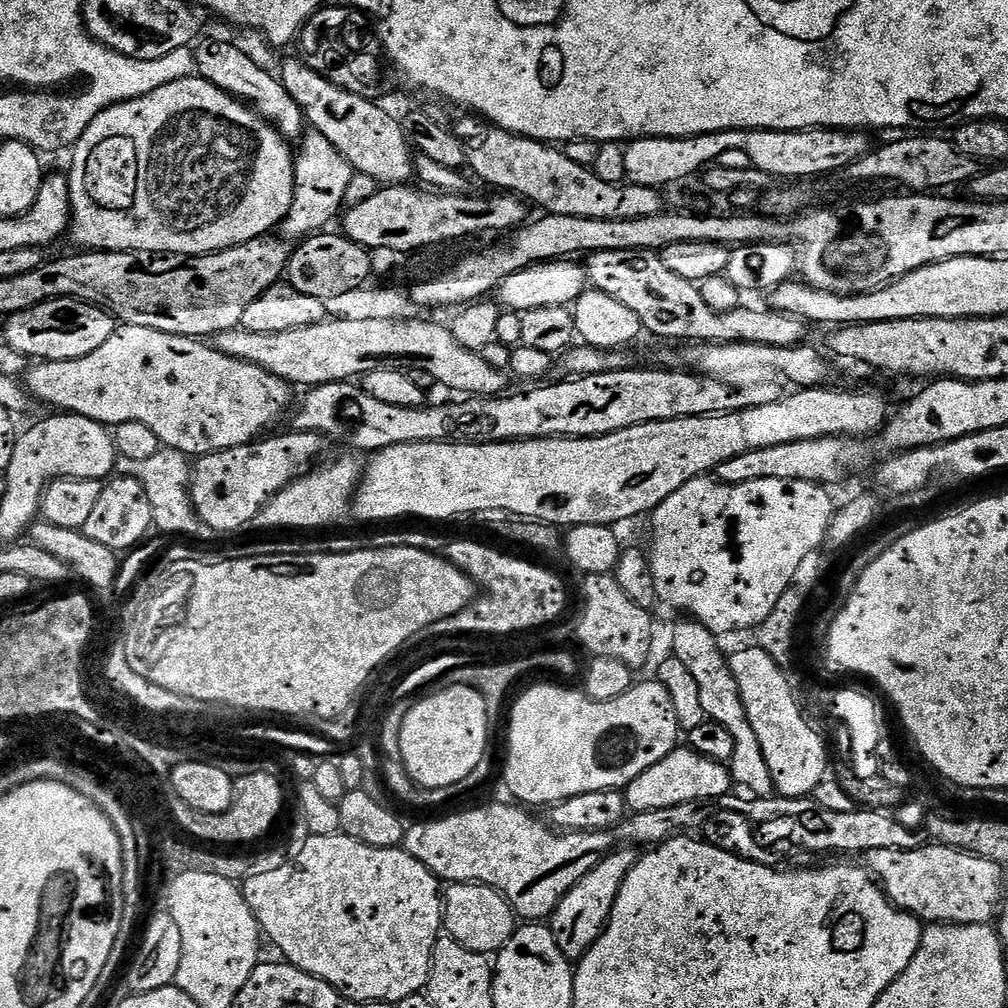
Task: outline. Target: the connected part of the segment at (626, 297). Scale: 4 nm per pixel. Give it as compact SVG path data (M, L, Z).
M602 250L593 252L587 257L586 271L588 284L602 294L610 294L610 298L618 298L622 306L634 310L640 319L640 327L645 333L653 332L661 336L664 342L715 342L717 344L729 344L730 342L752 342L765 344L766 346L786 346L799 348L805 343L808 336L809 321L800 316L791 316L785 312L773 312L765 310L759 312L756 308L741 306L730 312L715 312L702 302L702 294L699 287L693 281L686 278L678 278L674 270L662 262L662 258L656 252L646 250Z

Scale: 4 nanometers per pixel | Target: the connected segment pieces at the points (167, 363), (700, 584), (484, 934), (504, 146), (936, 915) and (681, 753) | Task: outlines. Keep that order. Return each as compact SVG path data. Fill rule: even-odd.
M120 324L116 327L114 334L110 334L110 338L106 338L106 342L102 342L102 346L98 346L98 350L94 350L94 354L86 354L86 358L46 360L33 363L26 373L26 388L33 397L36 395L42 403L49 404L52 407L49 409L59 410L64 414L85 416L105 426L140 422L148 426L157 435L163 447L173 448L175 452L180 452L189 458L199 458L212 452L230 450L232 447L242 446L263 437L269 431L267 428L271 424L278 423L288 407L290 407L289 409L293 407L292 392L294 392L293 385L287 384L285 380L274 374L270 374L270 370L262 370L262 366L254 366L250 362L242 362L241 360L235 360L232 356L222 354L217 348L212 347L211 343L205 342L203 339L195 336L166 334L162 330L150 330L150 326L130 326L129 324Z
M705 474L686 482L650 514L650 559L657 601L668 608L685 608L689 617L706 625L717 638L724 638L727 632L758 629L792 585L802 562L827 541L834 515L834 503L828 492L831 491L822 484L782 478L723 484Z
M448 884L442 896L444 918L442 928L466 950L485 954L499 953L516 933L518 917L505 896L485 884Z
M469 115L469 128L459 133L460 141L464 147L464 158L471 175L477 181L485 180L489 189L499 190L504 194L520 197L529 205L544 208L545 213L553 216L569 216L570 218L594 218L595 220L633 220L634 218L650 218L658 216L665 211L666 204L659 191L637 184L611 184L602 182L598 174L594 174L591 168L578 166L566 158L566 154L559 147L544 144L541 140L531 140L525 136L519 136L513 132L507 132L491 124L483 116Z
M935 842L919 848L870 850L862 860L888 899L921 922L992 924L1002 911L1005 869L992 860Z
M677 746L673 752L666 754L662 762L654 762L650 770L642 770L634 782L623 789L624 800L633 813L650 810L666 810L683 804L704 804L712 800L719 801L733 791L732 773L728 764L719 764L716 760L706 758L687 746Z

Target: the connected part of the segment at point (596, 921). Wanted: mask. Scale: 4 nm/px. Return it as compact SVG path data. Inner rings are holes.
M620 846L611 852L586 878L582 878L573 888L558 902L558 906L552 911L550 927L554 934L554 942L558 942L558 950L566 954L566 958L573 962L579 962L587 952L598 942L598 938L604 933L604 927L608 925L610 914L614 910L614 902L622 890L622 882L626 882L626 874L636 865L638 852L632 846Z

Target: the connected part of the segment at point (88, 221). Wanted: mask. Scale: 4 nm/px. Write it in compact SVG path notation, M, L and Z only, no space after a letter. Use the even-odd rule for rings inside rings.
M197 74L178 78L178 82L168 82L150 90L142 98L127 100L104 108L86 126L82 138L71 149L72 169L66 172L68 178L68 206L70 209L70 237L80 250L97 252L158 252L170 256L205 256L207 252L221 252L223 248L233 248L251 240L258 240L269 235L271 228L279 229L288 217L288 211L296 189L296 166L294 152L289 141L259 112L253 110L243 100L237 100L229 92L214 86L203 76Z

